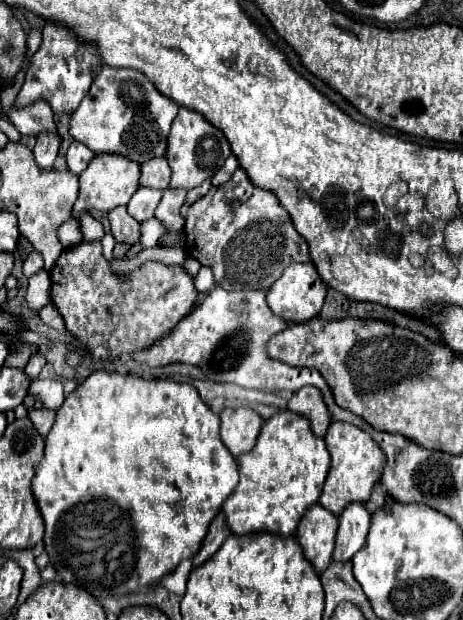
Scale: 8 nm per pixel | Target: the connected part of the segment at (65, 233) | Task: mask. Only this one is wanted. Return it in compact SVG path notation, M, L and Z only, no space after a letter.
M74 219L66 221L66 223L64 223L64 225L58 229L58 237L60 237L60 243L62 243L64 247L72 247L72 245L82 243L80 225L78 225Z

